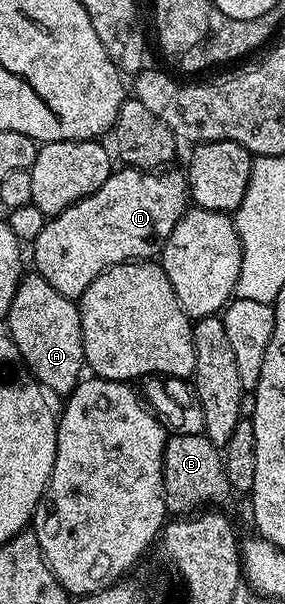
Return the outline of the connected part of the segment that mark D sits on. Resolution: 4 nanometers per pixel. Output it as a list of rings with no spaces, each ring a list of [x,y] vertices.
[[[122,166],[95,193],[83,197],[61,215],[52,216],[31,245],[36,274],[43,276],[47,285],[59,289],[63,297],[77,301],[99,273],[120,263],[160,256],[171,229],[175,229],[191,203],[186,172],[173,170],[141,171]]]

